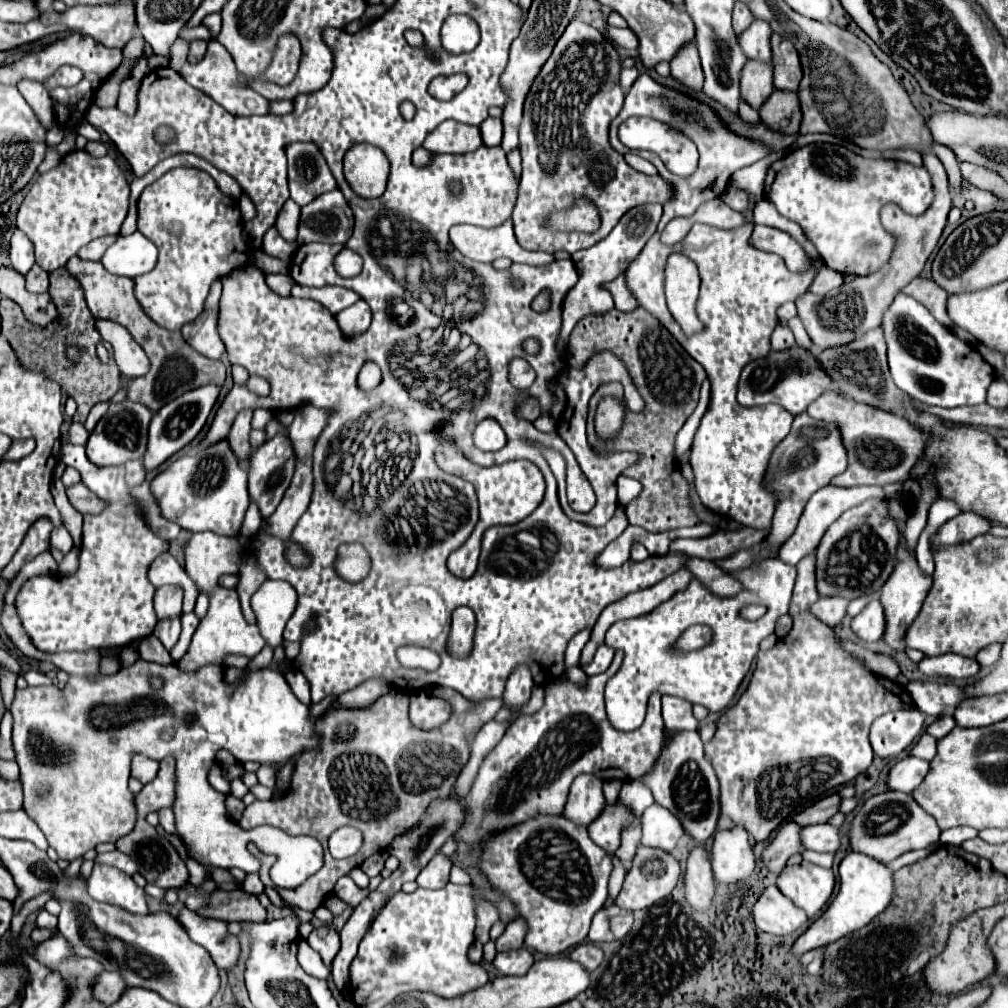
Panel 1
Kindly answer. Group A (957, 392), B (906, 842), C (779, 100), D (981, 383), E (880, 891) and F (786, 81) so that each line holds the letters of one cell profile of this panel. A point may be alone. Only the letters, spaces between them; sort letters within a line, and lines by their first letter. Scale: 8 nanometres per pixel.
A D
B
C
E
F

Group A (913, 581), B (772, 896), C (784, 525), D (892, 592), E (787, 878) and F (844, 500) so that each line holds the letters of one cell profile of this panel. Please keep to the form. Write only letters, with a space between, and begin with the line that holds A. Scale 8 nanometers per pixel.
A D
B
C
E
F

